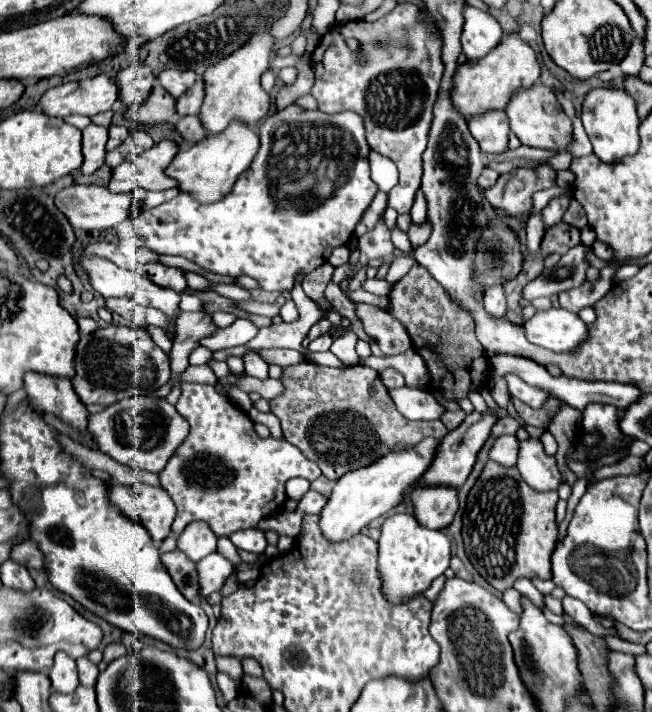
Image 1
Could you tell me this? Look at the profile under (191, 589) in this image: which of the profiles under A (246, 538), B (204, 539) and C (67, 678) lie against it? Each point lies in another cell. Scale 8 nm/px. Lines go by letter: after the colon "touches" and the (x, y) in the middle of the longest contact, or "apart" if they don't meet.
A: apart
B: touches (187, 555)
C: apart

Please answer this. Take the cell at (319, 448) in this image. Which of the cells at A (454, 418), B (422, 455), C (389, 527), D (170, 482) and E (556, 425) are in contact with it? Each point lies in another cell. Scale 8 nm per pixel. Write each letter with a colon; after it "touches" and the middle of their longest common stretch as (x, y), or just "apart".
A: touches (444, 424)
B: touches (388, 454)
C: apart
D: touches (304, 455)
E: apart

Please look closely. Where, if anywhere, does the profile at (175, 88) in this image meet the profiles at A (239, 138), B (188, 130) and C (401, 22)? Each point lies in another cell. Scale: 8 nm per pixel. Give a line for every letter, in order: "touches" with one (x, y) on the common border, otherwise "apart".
A: apart
B: apart
C: apart

